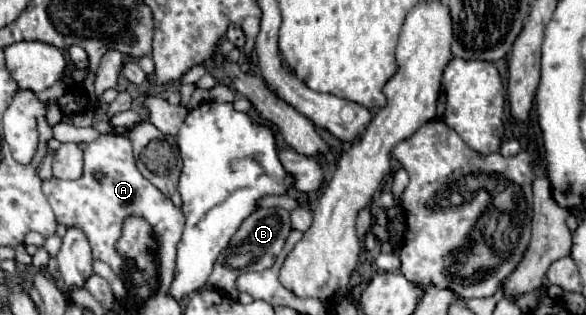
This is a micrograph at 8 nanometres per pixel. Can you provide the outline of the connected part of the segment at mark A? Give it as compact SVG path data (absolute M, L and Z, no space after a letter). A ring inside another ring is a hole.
M101 135L85 149L85 167L83 175L75 181L61 181L49 179L43 181L43 191L53 207L53 213L59 223L65 227L79 225L93 249L93 259L105 261L123 281L127 275L125 261L115 251L115 241L121 235L121 221L125 215L141 215L145 217L159 241L157 249L157 265L159 265L159 293L167 293L169 283L173 279L173 259L175 259L175 245L181 235L181 227L185 223L183 211L173 205L157 187L153 187L137 169L133 159L133 149L129 139L123 135ZM95 171L103 173L103 179L97 181L93 177Z

